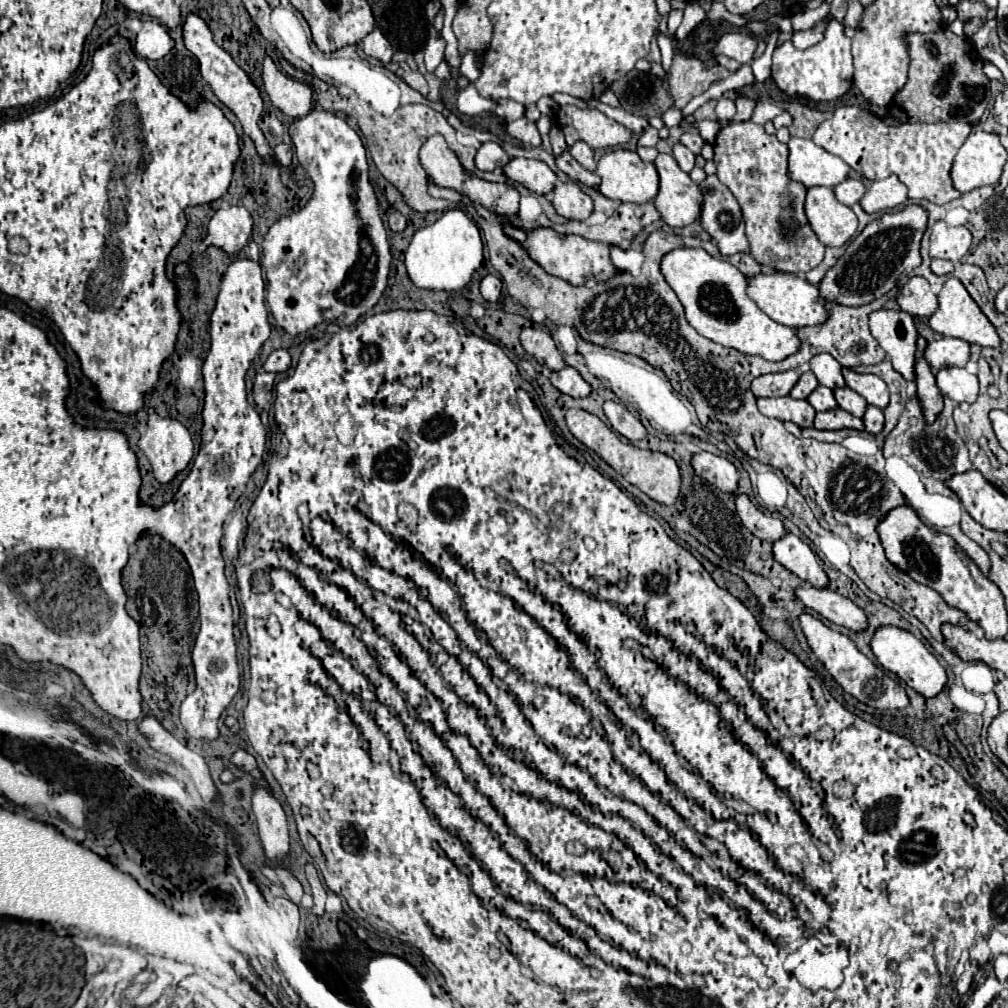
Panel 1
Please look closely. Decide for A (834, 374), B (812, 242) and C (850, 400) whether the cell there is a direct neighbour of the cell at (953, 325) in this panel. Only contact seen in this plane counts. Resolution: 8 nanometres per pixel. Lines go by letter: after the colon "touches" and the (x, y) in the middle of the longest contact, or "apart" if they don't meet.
A: apart
B: apart
C: apart

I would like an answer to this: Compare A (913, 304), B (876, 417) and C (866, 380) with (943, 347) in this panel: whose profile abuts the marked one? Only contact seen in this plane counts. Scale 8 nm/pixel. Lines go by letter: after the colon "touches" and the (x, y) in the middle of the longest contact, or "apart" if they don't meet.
A: apart
B: apart
C: apart

